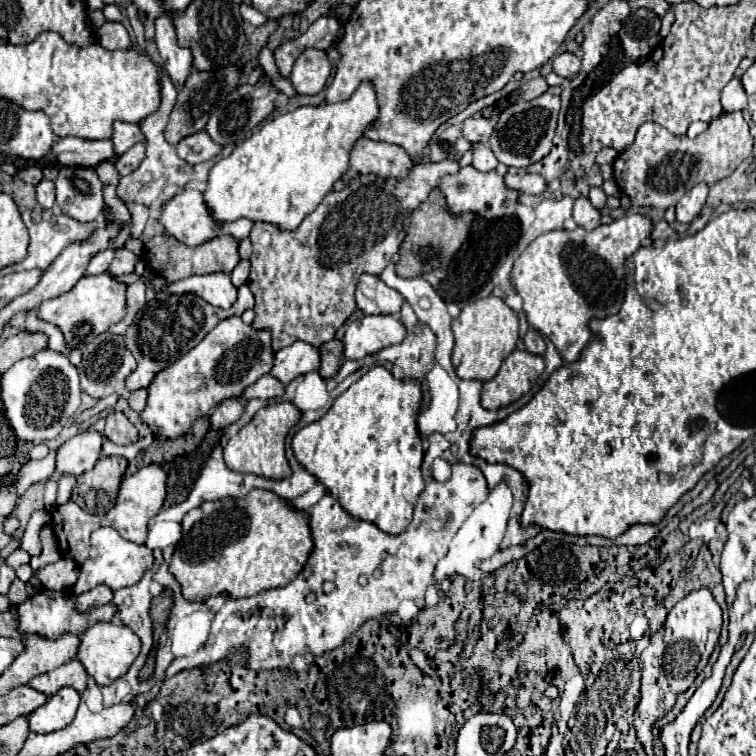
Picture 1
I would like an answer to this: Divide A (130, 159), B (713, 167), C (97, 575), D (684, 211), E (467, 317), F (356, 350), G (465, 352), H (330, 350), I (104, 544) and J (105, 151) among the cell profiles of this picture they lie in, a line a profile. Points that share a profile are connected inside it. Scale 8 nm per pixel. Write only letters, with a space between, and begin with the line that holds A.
A
B
C I
D
E G
F
H
J

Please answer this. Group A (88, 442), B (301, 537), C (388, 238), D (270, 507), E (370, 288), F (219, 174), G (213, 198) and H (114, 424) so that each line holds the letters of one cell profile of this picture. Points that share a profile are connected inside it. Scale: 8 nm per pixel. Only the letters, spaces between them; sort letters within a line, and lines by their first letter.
A
B D
C
E
F G
H

